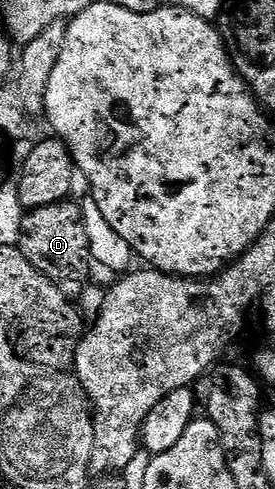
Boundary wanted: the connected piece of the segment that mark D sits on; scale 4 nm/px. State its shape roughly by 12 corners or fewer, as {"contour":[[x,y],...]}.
{"contour":[[81,204],[28,211],[19,249],[65,296],[88,275]]}

